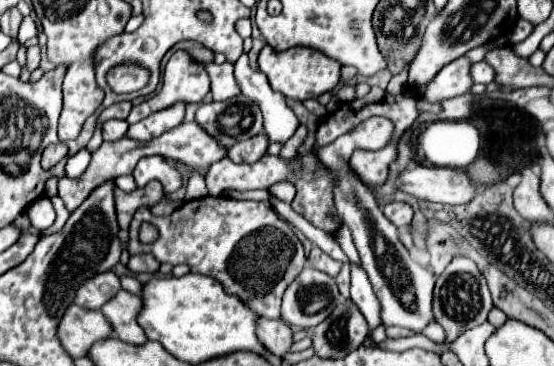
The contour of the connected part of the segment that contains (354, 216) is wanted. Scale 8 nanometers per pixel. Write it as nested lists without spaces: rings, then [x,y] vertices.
[[[371,117],[363,121],[355,131],[341,135],[333,143],[325,147],[317,147],[315,155],[323,167],[329,167],[333,173],[333,201],[337,215],[341,217],[343,225],[349,227],[353,235],[353,245],[359,251],[361,257],[361,267],[365,269],[371,287],[383,307],[383,325],[397,325],[411,329],[413,333],[421,333],[429,321],[433,321],[433,311],[431,311],[431,299],[433,299],[433,285],[435,277],[431,271],[421,267],[409,257],[409,251],[403,247],[403,243],[397,239],[397,231],[393,229],[393,223],[383,215],[379,209],[373,191],[351,171],[349,157],[351,153],[361,147],[361,149],[377,151],[385,147],[391,140],[393,133],[393,123],[385,117]]]

